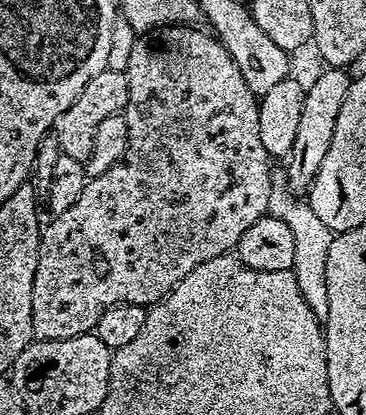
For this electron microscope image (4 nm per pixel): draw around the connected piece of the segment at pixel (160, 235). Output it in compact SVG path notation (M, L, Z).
M164 26L154 33L150 38L140 39L133 46L132 54L129 57L129 64L126 70L127 81L129 82L129 98L125 115L127 117L127 125L129 126L129 146L125 150L125 154L113 166L109 166L109 170L105 170L105 174L100 176L92 176L88 179L85 190L81 190L81 198L77 198L77 202L73 202L73 206L69 206L69 210L58 213L54 217L55 221L51 225L42 229L42 240L40 242L39 261L36 266L36 276L33 278L33 330L35 331L34 339L36 340L64 340L65 338L73 338L74 336L88 335L99 324L99 319L103 317L111 308L117 307L119 304L141 304L150 306L159 303L167 297L168 294L178 286L185 277L193 270L197 270L197 266L201 266L201 262L209 262L209 258L217 258L218 256L226 256L232 250L238 249L241 234L245 234L245 230L249 230L249 226L253 226L253 222L257 222L257 218L267 215L267 207L269 206L269 194L271 193L271 174L273 171L272 157L268 156L265 145L261 143L261 122L259 121L259 101L253 94L253 90L249 90L247 78L241 74L241 70L237 70L237 62L233 62L233 58L229 58L229 50L225 50L225 46L221 41L215 39L210 31L202 32L199 26Z

